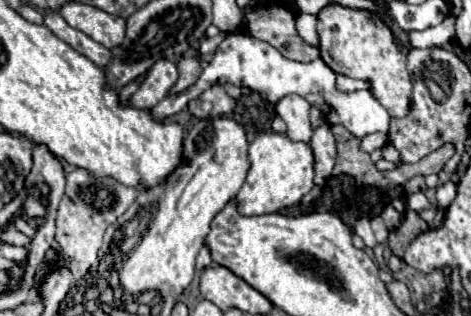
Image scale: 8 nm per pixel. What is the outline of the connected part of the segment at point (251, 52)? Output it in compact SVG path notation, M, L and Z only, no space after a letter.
M245 32L229 34L219 44L215 58L201 72L199 80L183 92L169 94L165 100L161 100L161 104L151 108L151 112L153 112L153 116L157 116L157 120L165 120L165 118L181 112L189 104L189 100L201 96L209 86L227 84L227 82L259 92L261 96L265 96L265 100L269 100L269 104L277 104L277 100L281 100L287 94L299 94L311 106L319 108L329 124L343 124L351 134L355 134L359 138L373 134L373 132L389 132L391 116L387 114L387 110L377 102L377 98L369 90L343 94L335 88L335 72L321 58L317 58L309 64L287 60L271 44L253 40L253 36L249 36Z

